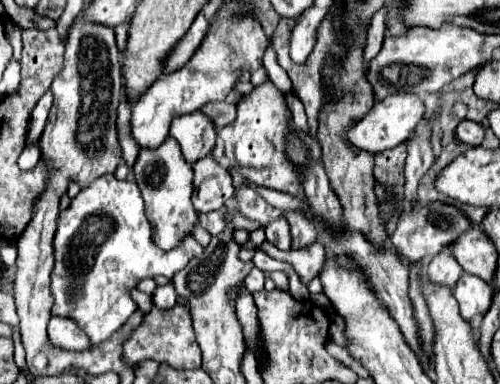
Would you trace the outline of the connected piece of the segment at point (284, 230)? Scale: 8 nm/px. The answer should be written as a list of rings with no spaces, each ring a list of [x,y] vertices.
[[[284,216],[272,220],[266,226],[266,240],[270,244],[278,246],[280,250],[290,250],[292,248],[292,234],[290,234],[290,226],[288,226]]]

